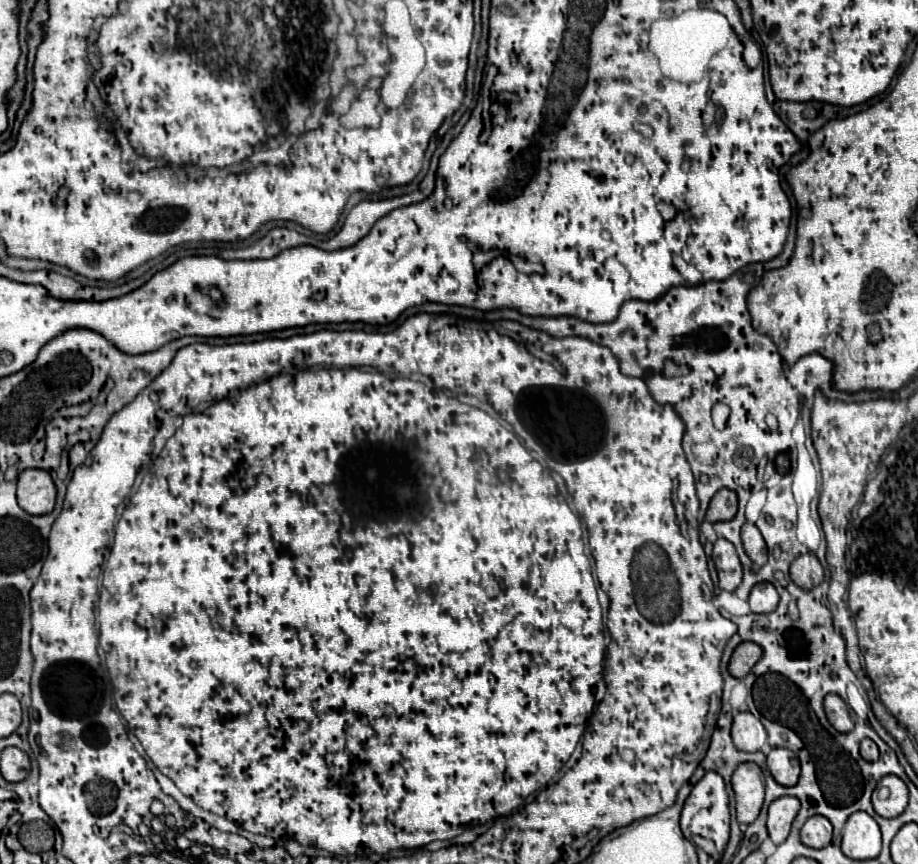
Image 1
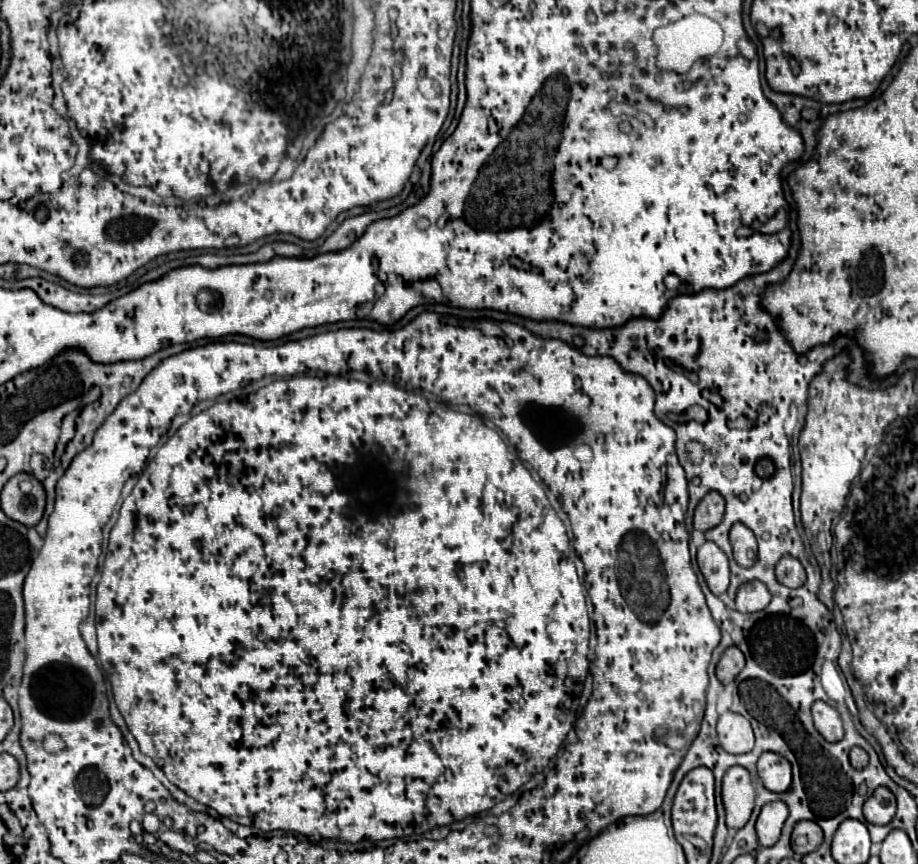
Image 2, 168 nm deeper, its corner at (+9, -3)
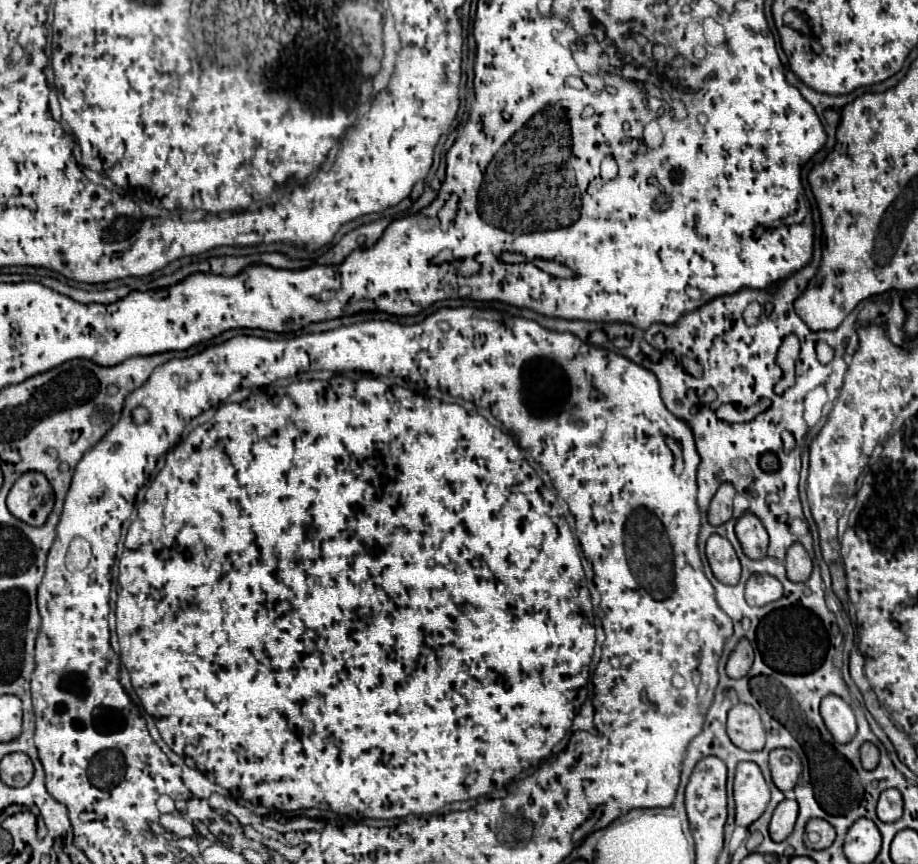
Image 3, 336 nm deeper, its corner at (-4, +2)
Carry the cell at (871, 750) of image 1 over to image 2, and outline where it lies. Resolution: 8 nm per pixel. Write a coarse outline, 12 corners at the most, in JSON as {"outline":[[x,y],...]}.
{"outline":[[861,747],[851,749],[851,765],[863,769],[869,755]]}

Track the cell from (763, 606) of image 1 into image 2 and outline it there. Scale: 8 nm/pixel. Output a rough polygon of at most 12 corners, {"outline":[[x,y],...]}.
{"outline":[[761,581],[739,587],[735,605],[741,613],[763,611],[771,601]]}

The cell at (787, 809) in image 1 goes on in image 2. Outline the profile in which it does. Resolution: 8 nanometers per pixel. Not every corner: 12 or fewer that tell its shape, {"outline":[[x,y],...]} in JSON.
{"outline":[[783,801],[763,805],[757,837],[763,847],[779,841],[787,819]]}

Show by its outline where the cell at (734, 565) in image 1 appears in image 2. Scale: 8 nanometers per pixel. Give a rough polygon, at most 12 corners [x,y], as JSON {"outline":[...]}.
{"outline":[[713,543],[697,551],[697,565],[713,595],[729,587],[729,559]]}

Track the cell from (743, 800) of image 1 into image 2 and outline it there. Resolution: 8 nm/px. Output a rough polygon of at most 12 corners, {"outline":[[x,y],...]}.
{"outline":[[745,767],[722,779],[727,827],[741,829],[753,811],[755,787]]}

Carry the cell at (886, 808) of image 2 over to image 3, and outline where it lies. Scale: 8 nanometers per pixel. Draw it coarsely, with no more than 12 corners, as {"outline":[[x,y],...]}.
{"outline":[[898,790],[880,794],[876,814],[882,822],[902,816],[902,794]]}

